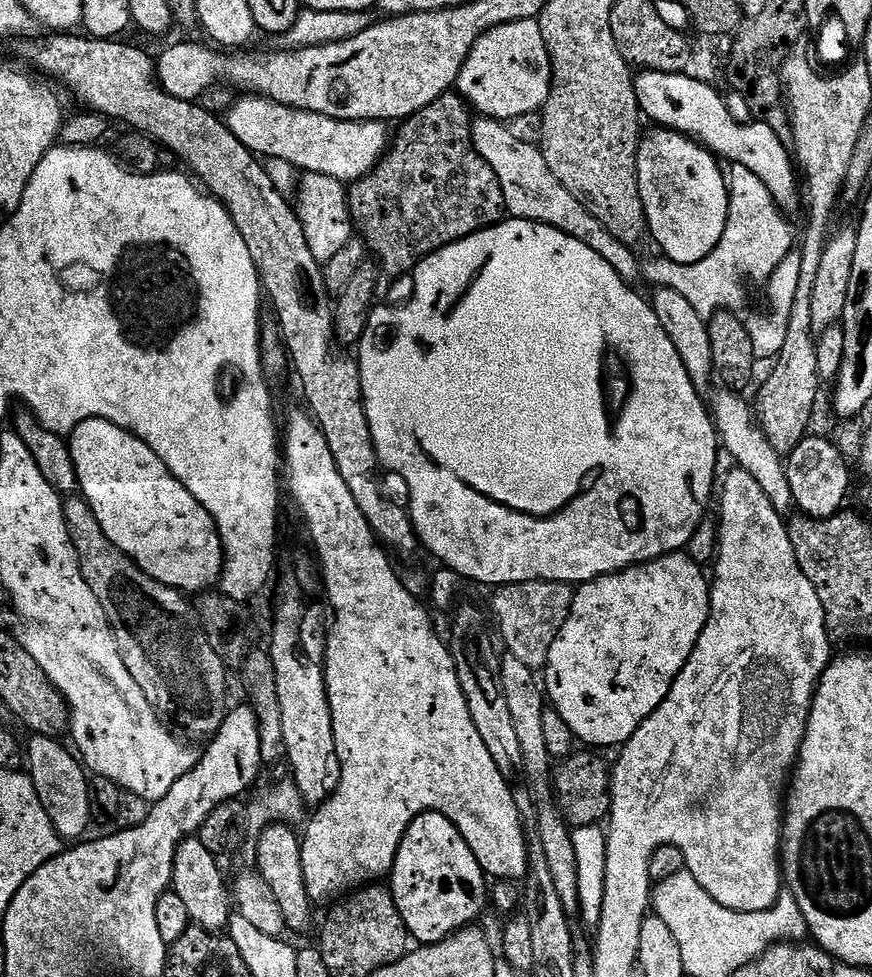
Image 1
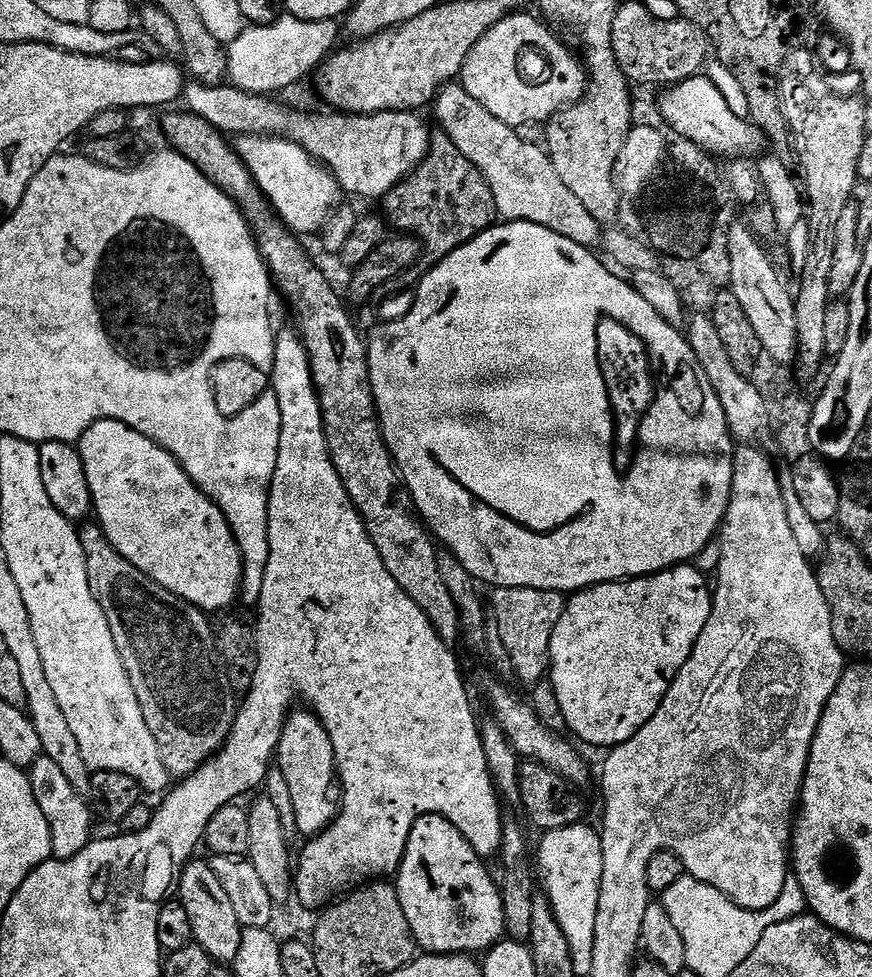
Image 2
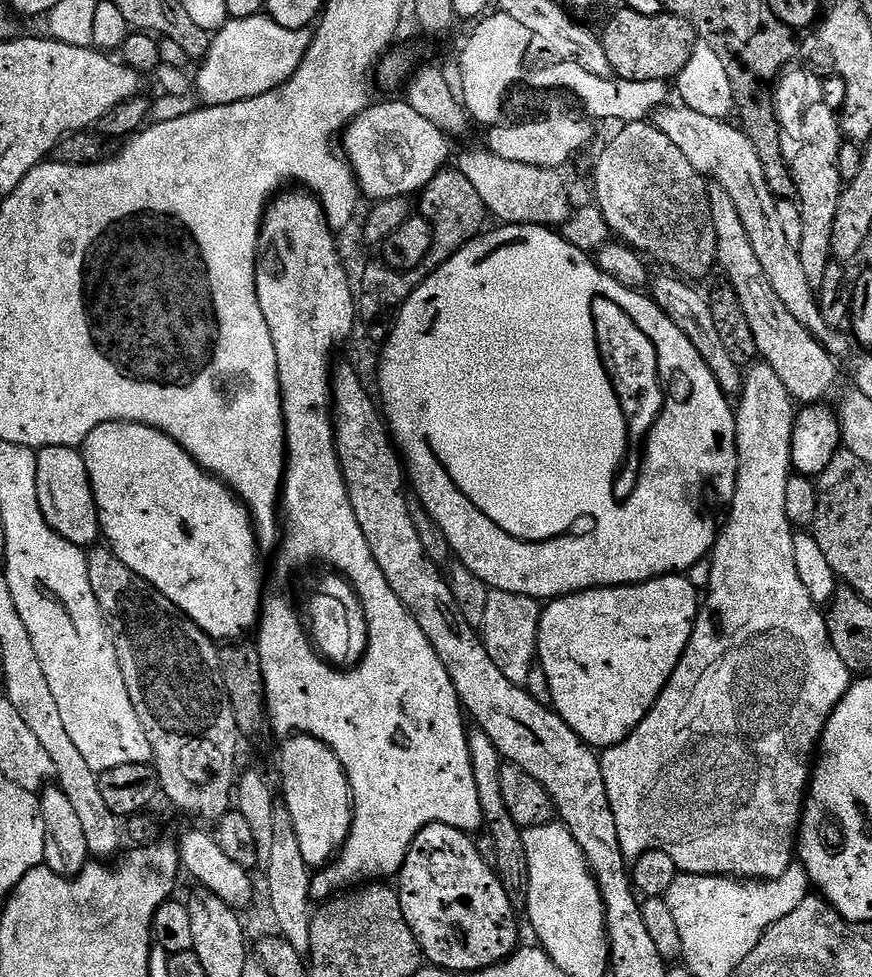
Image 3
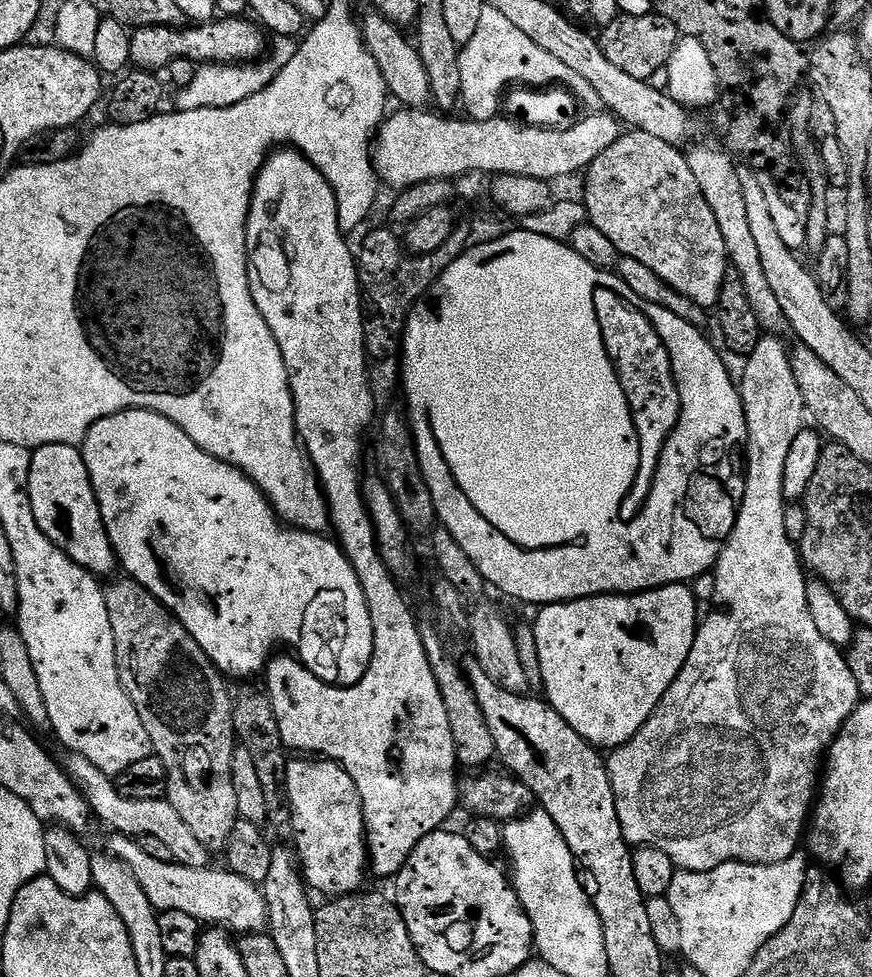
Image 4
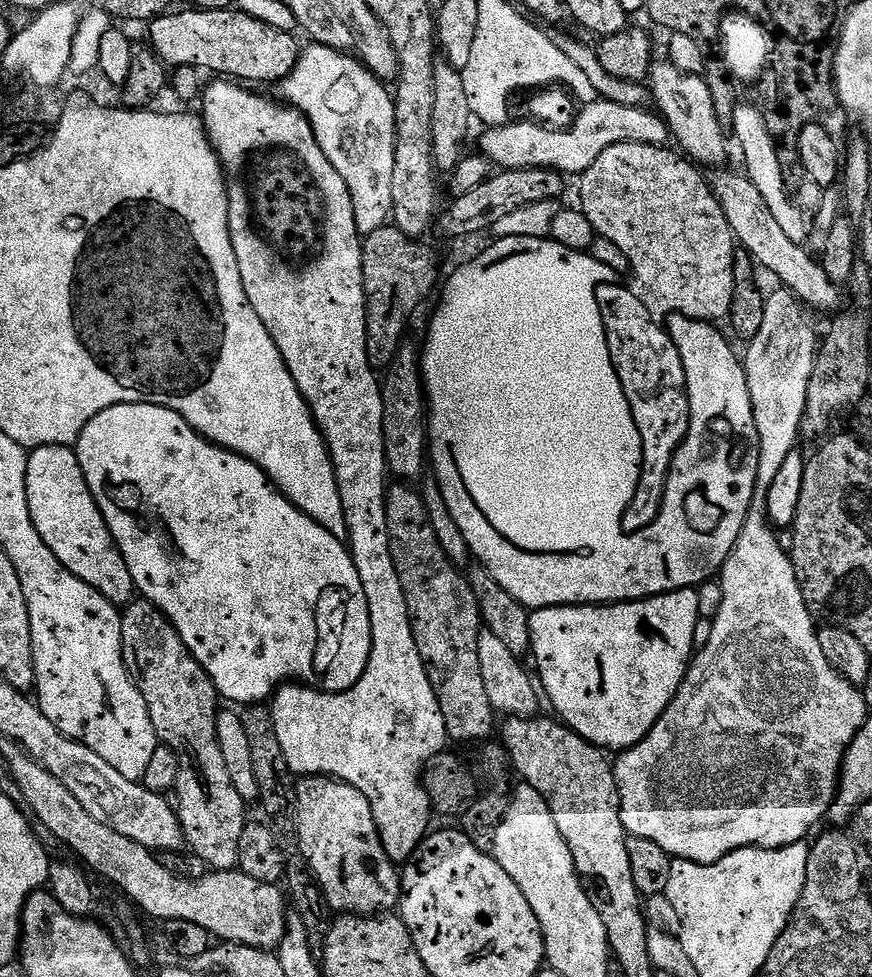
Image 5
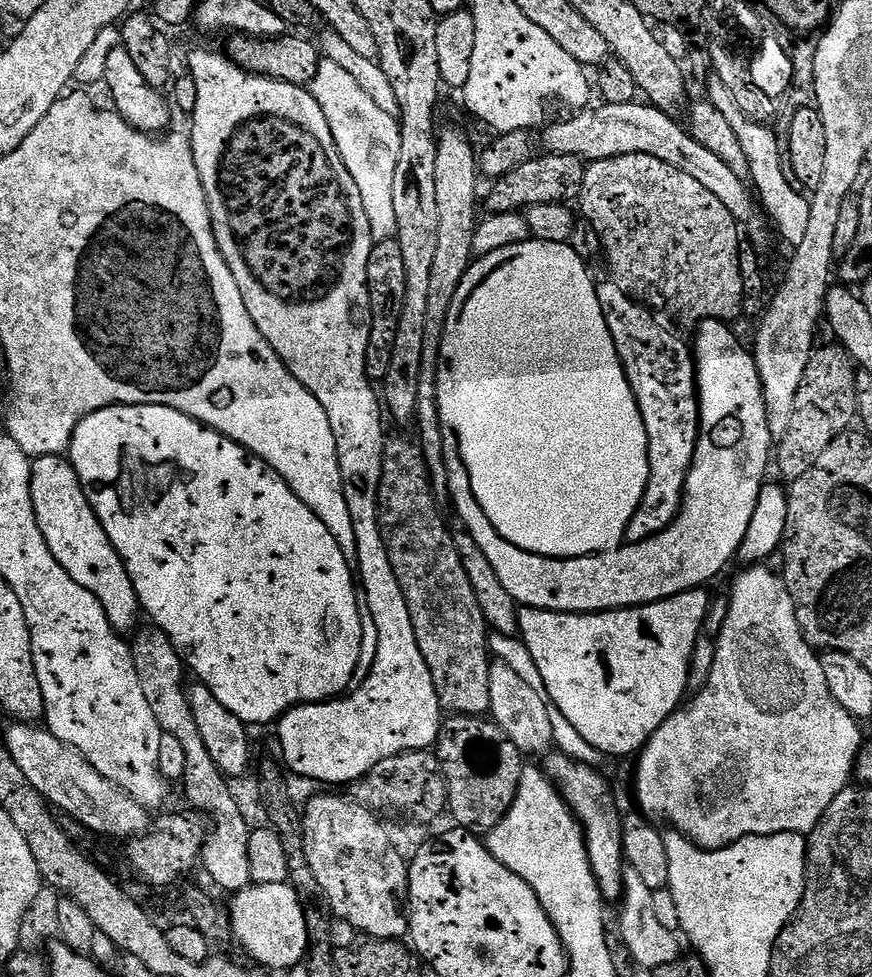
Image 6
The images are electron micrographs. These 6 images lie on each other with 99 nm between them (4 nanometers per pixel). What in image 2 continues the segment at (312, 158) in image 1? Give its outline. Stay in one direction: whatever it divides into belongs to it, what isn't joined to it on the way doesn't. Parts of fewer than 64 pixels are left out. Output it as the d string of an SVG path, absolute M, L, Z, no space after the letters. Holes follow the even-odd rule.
M197 82L185 83L182 100L183 103L188 103L187 111L191 115L210 122L221 134L231 134L233 137L236 135L237 138L267 134L294 141L331 172L347 195L349 192L350 195L361 196L364 200L383 201L388 192L394 190L394 186L401 184L422 163L430 143L430 131L416 117L419 115L415 111L375 112L365 116L353 116L335 110L325 111L325 116L320 112L291 112L290 109L283 108L276 98L252 96L231 86L206 86Z

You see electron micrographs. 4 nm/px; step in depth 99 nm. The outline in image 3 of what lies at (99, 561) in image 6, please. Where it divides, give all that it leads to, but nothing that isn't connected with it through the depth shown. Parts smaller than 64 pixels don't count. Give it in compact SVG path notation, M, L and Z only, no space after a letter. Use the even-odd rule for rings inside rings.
M62 446L42 448L37 451L36 461L38 462L38 506L42 506L46 522L54 531L62 534L66 542L74 542L74 546L85 550L91 549L101 539L102 533L83 451Z

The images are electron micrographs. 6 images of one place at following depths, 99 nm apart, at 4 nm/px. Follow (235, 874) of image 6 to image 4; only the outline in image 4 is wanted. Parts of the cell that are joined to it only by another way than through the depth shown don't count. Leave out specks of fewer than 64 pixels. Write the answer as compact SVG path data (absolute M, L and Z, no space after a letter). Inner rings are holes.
M131 578L123 579L113 579L111 581L113 584L104 588L106 610L110 614L110 626L114 630L116 665L120 671L120 681L126 694L134 702L134 710L138 710L138 718L142 718L142 726L146 726L146 734L152 743L154 755L166 766L166 774L168 775L166 799L168 803L174 806L174 810L178 810L178 818L182 818L182 822L186 822L186 826L190 826L190 831L197 836L198 842L202 842L210 850L222 850L230 838L230 830L234 830L236 821L240 819L238 798L234 794L234 782L232 781L232 755L238 747L238 741L236 731L232 729L232 694L229 685L226 683L224 673L219 672L214 666L214 662L204 653L202 646L198 646L198 642L194 642L194 638L190 638L190 634L184 629L182 622L178 617L172 615L171 610L161 600L154 598L154 594L150 594L150 590L143 588L138 581Z

